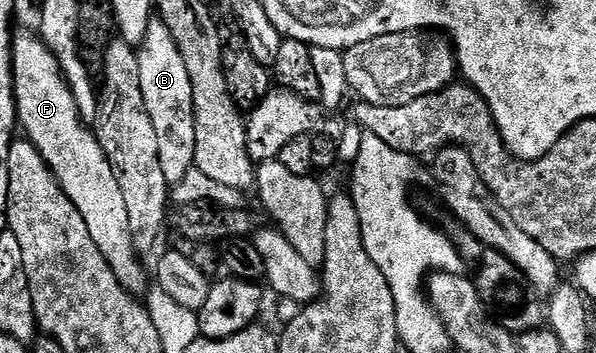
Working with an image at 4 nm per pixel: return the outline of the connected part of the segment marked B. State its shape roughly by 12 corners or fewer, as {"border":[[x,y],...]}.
{"border":[[150,18],[137,60],[166,183],[194,164],[192,85]]}

